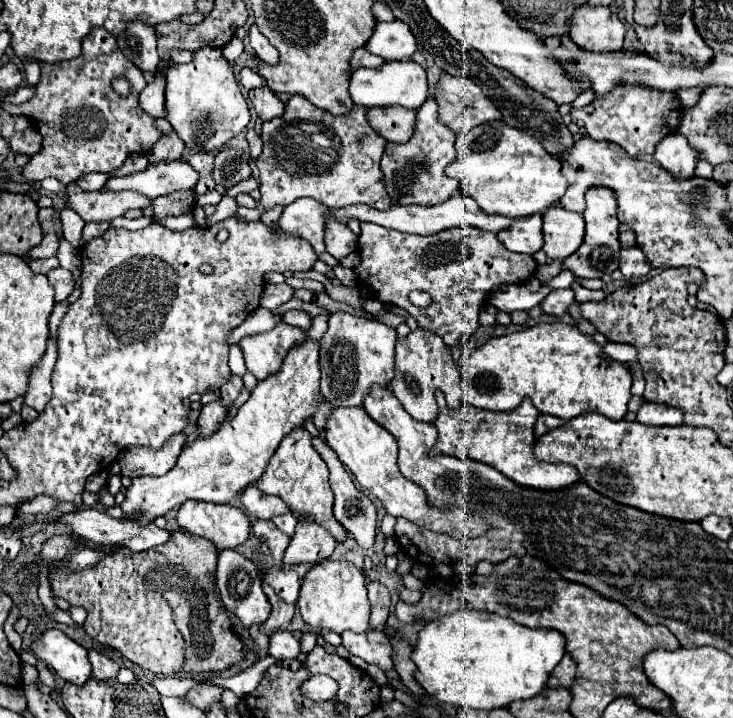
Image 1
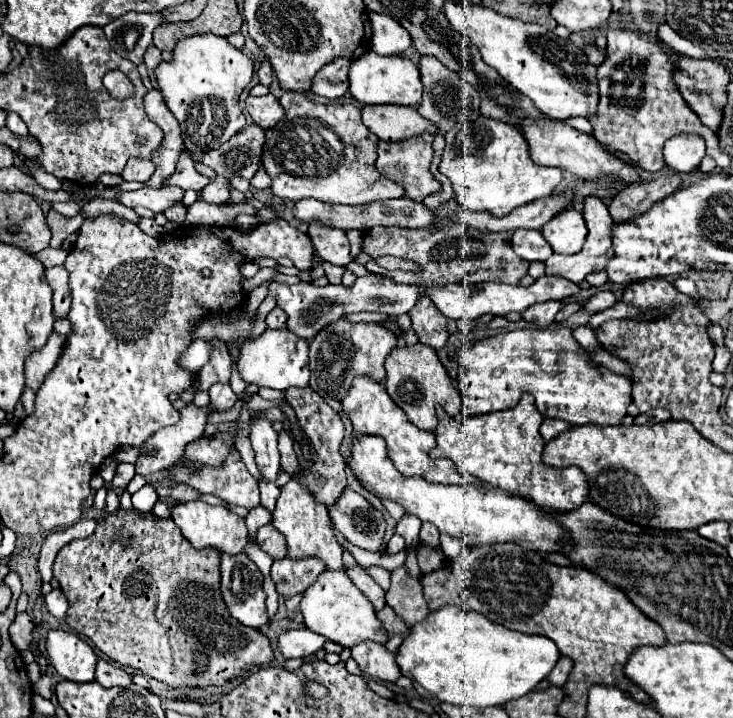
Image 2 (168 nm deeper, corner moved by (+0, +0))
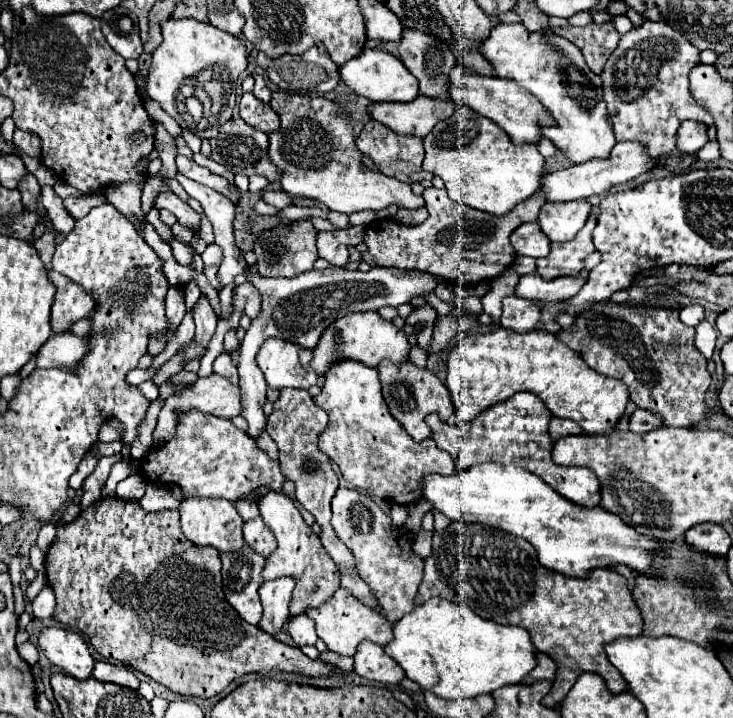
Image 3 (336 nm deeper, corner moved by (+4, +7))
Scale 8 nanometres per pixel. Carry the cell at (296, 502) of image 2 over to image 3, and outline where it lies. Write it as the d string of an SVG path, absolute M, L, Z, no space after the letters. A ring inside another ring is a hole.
M273 490L267 496L263 496L259 500L259 512L267 528L275 534L275 540L277 540L277 550L267 558L263 578L273 580L277 576L293 576L297 580L297 588L293 592L293 600L289 608L291 616L303 614L305 608L309 606L323 604L339 588L339 568L329 558L329 554L325 554L319 534L315 534L311 526L303 520L295 500L283 492Z

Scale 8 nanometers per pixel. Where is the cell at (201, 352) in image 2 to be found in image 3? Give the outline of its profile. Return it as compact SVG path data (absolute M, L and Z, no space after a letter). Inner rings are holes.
M137 368L137 370L131 370L131 372L127 374L127 378L129 378L131 384L139 386L141 382L153 380L153 378L157 376L157 372L159 372L159 368Z

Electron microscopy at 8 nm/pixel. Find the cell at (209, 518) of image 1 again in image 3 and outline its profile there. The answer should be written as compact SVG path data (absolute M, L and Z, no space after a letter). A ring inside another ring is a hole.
M183 498L179 504L181 530L197 546L213 546L219 552L235 552L243 546L243 520L229 500Z

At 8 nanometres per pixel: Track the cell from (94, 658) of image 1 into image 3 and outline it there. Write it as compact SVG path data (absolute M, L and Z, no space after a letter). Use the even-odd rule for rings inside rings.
M105 660L95 662L93 678L101 680L101 682L115 682L115 684L121 684L121 686L127 686L133 690L139 688L139 678L133 674L133 670L129 670L127 666L121 666L121 664L105 662Z

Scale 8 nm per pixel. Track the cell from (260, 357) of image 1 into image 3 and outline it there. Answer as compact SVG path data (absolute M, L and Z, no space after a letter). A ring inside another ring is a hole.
M267 338L255 360L269 388L311 388L317 382L317 374L309 366L311 352L293 342Z

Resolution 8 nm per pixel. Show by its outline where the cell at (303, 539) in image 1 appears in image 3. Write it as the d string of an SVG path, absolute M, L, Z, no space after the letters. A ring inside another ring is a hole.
M281 576L277 580L267 580L259 588L263 602L263 618L257 624L267 634L277 634L289 618L289 602L295 590L295 578Z

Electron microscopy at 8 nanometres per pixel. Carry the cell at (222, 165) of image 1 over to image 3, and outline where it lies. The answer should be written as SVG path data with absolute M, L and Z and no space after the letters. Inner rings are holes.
M233 118L229 122L225 122L225 126L219 128L219 134L211 140L211 148L213 148L213 160L227 166L233 174L261 174L265 176L269 182L277 182L281 172L277 166L271 164L269 156L267 156L267 146L269 146L269 138L265 132L255 130L253 126L249 126L247 122L243 122L241 118Z

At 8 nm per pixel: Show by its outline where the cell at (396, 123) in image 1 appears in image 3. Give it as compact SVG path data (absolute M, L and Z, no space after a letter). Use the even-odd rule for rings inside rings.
M417 96L411 102L387 102L379 104L373 102L367 108L367 114L371 120L381 122L383 126L391 128L397 134L413 134L413 136L425 136L433 130L433 126L445 118L449 118L455 112L455 106L451 102L441 102L425 96Z

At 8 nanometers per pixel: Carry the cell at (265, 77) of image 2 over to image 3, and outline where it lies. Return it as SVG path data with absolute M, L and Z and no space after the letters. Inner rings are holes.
M253 72L251 76L255 78L255 90L253 90L253 94L255 94L259 100L269 102L269 100L271 100L271 90L267 88L267 80L265 80L265 76L261 76L261 74L257 74L257 72Z

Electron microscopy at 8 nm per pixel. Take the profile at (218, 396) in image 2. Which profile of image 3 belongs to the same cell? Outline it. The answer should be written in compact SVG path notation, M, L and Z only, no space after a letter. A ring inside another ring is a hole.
M223 352L223 354L219 354L219 356L215 358L215 362L213 362L213 372L215 372L215 374L221 374L221 376L225 376L225 378L229 378L229 382L233 382L235 386L239 384L237 368L235 368L235 364L231 362L231 356L229 356L227 352Z

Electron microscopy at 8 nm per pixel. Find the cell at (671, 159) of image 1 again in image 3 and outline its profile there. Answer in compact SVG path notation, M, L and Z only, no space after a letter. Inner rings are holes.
M685 120L677 130L677 146L675 146L675 150L679 154L695 154L707 142L709 142L707 126L701 124L701 122L695 122L695 120Z

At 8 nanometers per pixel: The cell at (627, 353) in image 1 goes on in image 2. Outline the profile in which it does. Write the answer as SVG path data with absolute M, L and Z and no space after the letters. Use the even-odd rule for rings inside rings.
M579 325L573 329L573 337L577 339L577 343L585 349L591 349L591 351L597 351L601 349L601 345L597 345L597 341L593 341L593 329L589 325Z

